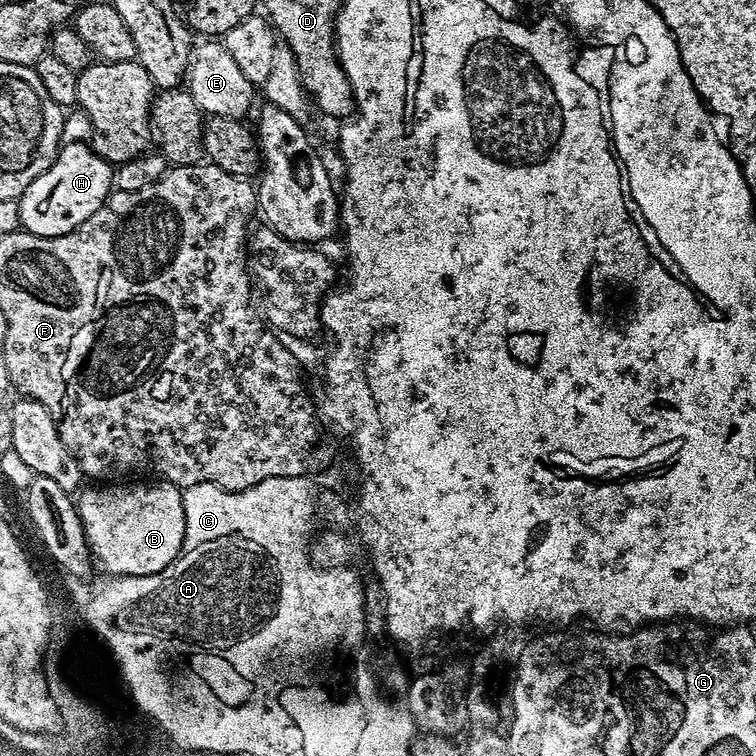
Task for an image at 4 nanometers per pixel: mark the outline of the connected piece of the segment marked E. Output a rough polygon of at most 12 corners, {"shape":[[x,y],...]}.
{"shape":[[223,42],[193,43],[186,91],[202,113],[240,120],[257,89]]}

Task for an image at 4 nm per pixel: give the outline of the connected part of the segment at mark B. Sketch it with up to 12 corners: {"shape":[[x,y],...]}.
{"shape":[[167,482],[85,487],[75,501],[109,577],[154,576],[184,545]]}

